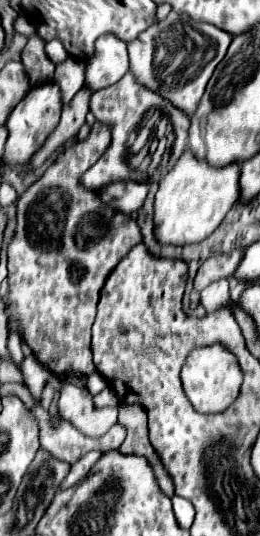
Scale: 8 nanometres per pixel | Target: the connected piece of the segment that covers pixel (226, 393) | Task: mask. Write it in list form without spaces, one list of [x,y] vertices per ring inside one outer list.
[[[210,344],[210,346],[196,348],[188,354],[182,366],[180,378],[182,378],[184,394],[190,400],[190,404],[194,406],[194,410],[202,414],[214,414],[214,412],[226,410],[238,398],[238,392],[242,386],[242,368],[236,356],[226,346]]]

